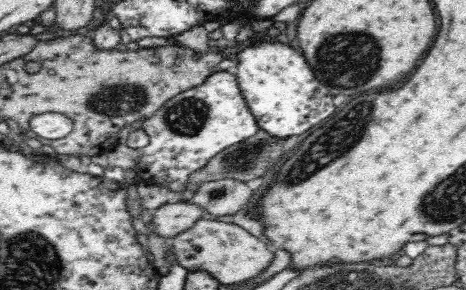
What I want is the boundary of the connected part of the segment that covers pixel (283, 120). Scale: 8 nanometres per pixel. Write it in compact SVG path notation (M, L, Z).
M263 42L238 54L236 78L241 95L260 130L274 140L305 136L313 126L325 123L335 112L329 90L315 78L308 62L295 45Z

